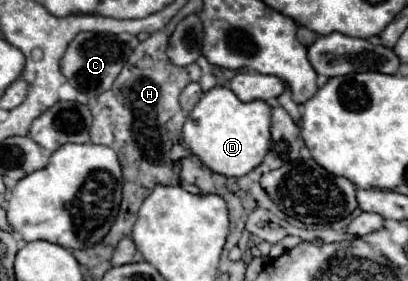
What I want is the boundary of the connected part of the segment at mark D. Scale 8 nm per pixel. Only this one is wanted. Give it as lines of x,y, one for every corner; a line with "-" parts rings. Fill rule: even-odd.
216,86
202,94
200,102
190,112
182,138
190,152
216,174
244,176
262,164
270,148
270,106
262,100
240,102
230,88

